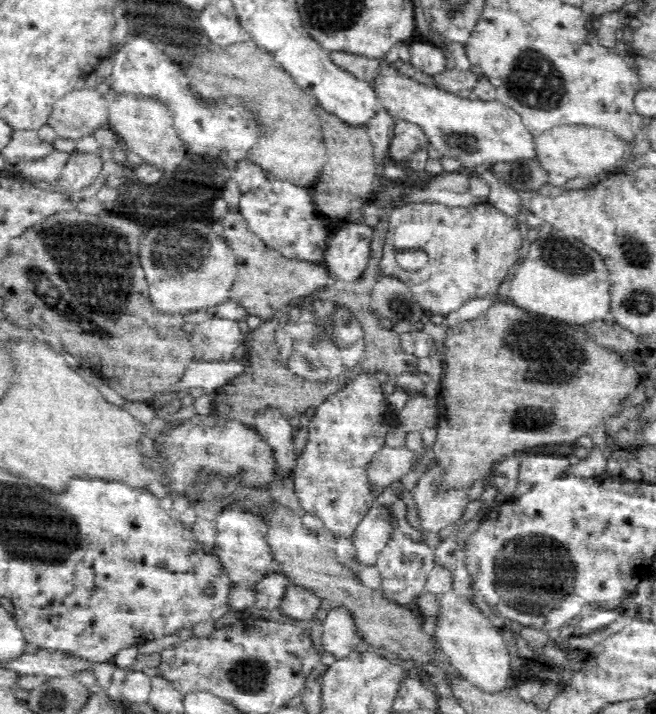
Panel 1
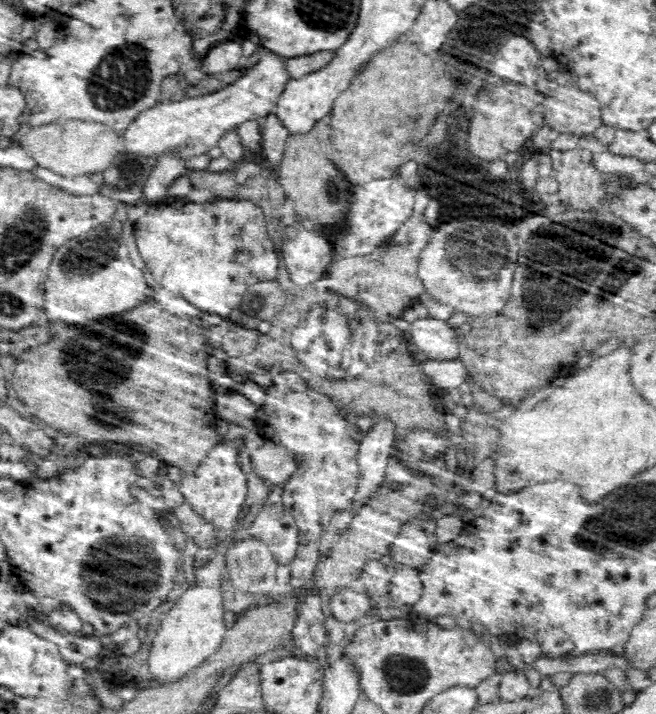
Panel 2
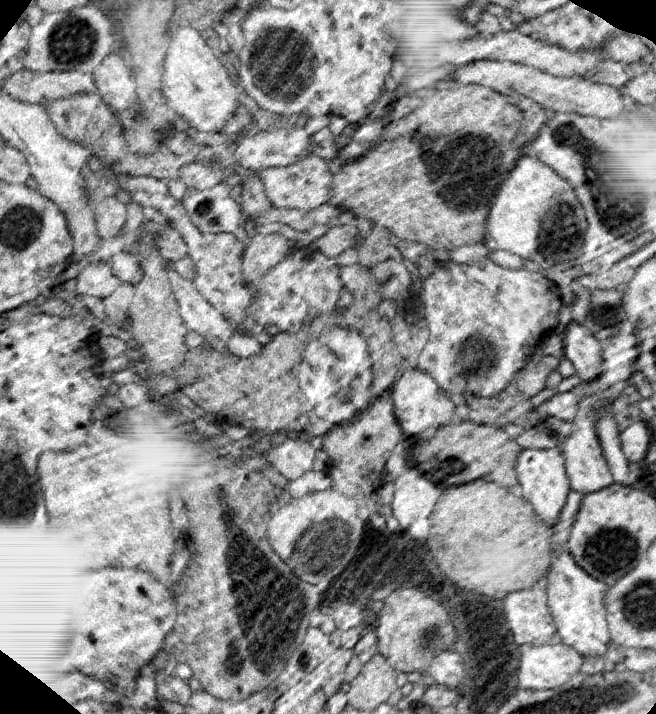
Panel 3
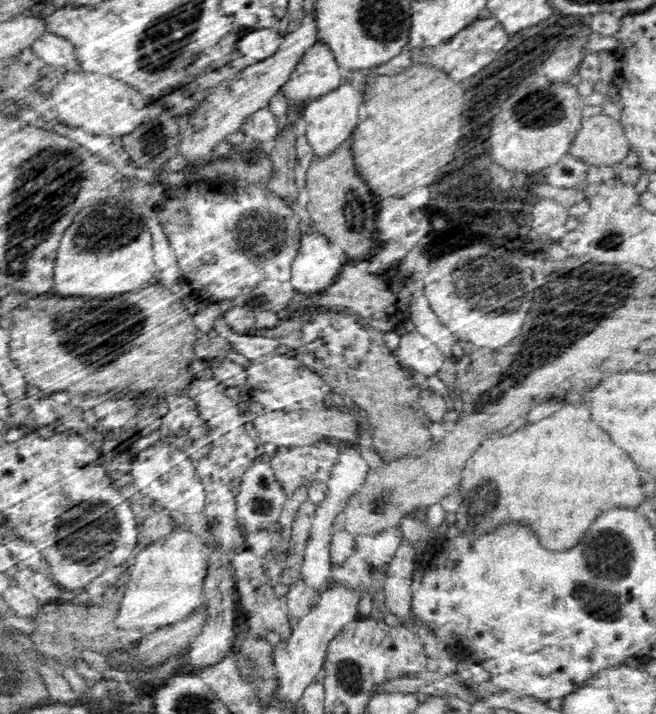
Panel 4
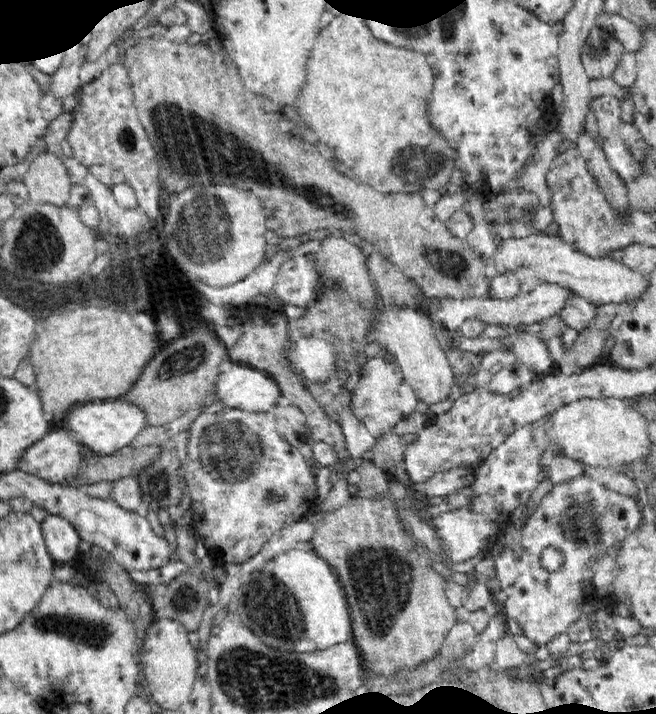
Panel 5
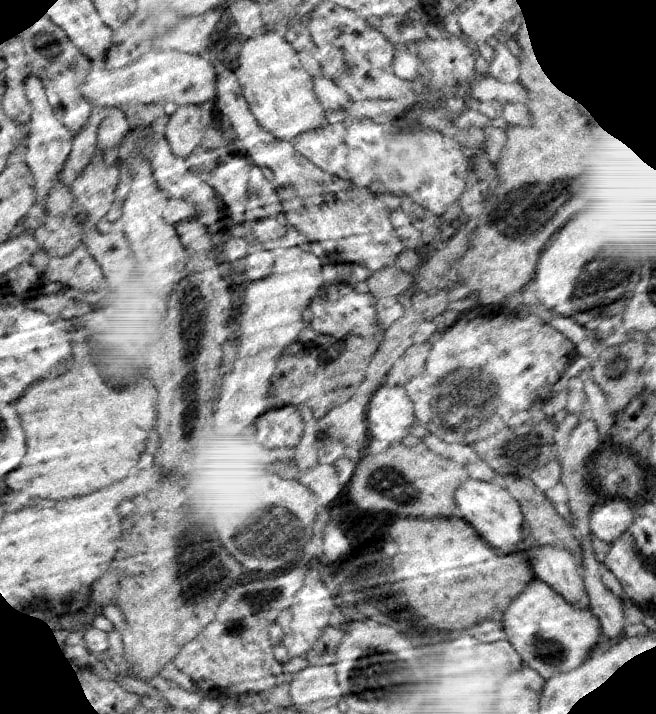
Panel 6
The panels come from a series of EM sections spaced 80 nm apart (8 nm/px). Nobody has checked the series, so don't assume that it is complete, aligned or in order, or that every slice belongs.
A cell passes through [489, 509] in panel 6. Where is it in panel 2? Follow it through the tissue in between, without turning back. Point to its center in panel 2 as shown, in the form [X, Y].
[392, 6]

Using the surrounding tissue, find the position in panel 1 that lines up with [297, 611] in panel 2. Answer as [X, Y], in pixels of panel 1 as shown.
[358, 611]

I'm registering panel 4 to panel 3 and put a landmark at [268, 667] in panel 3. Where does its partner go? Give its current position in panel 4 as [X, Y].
[628, 278]

